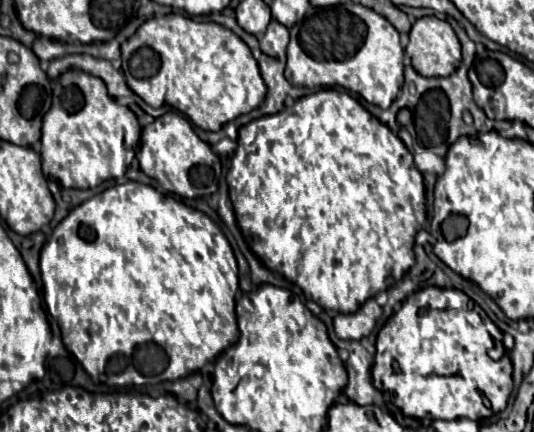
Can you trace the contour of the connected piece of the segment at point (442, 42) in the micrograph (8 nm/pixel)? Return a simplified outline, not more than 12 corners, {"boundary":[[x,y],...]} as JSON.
{"boundary":[[422,16],[406,54],[422,76],[448,76],[460,48],[452,26]]}

